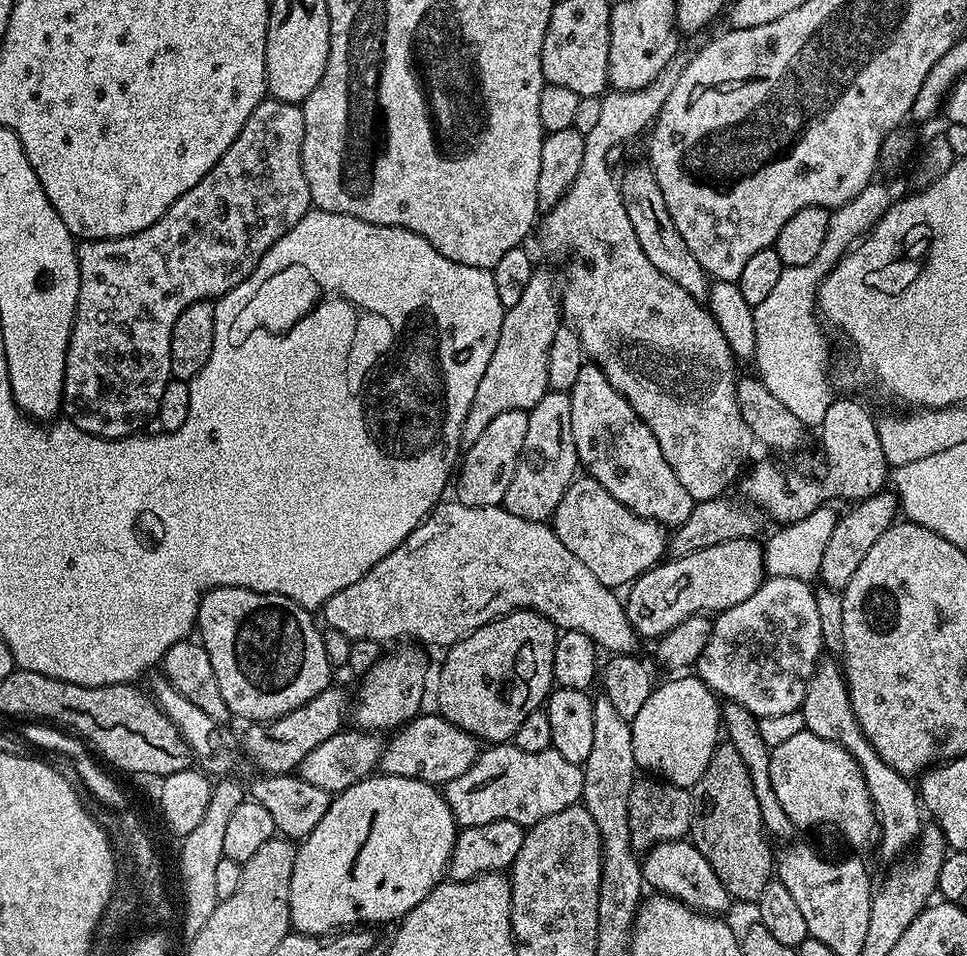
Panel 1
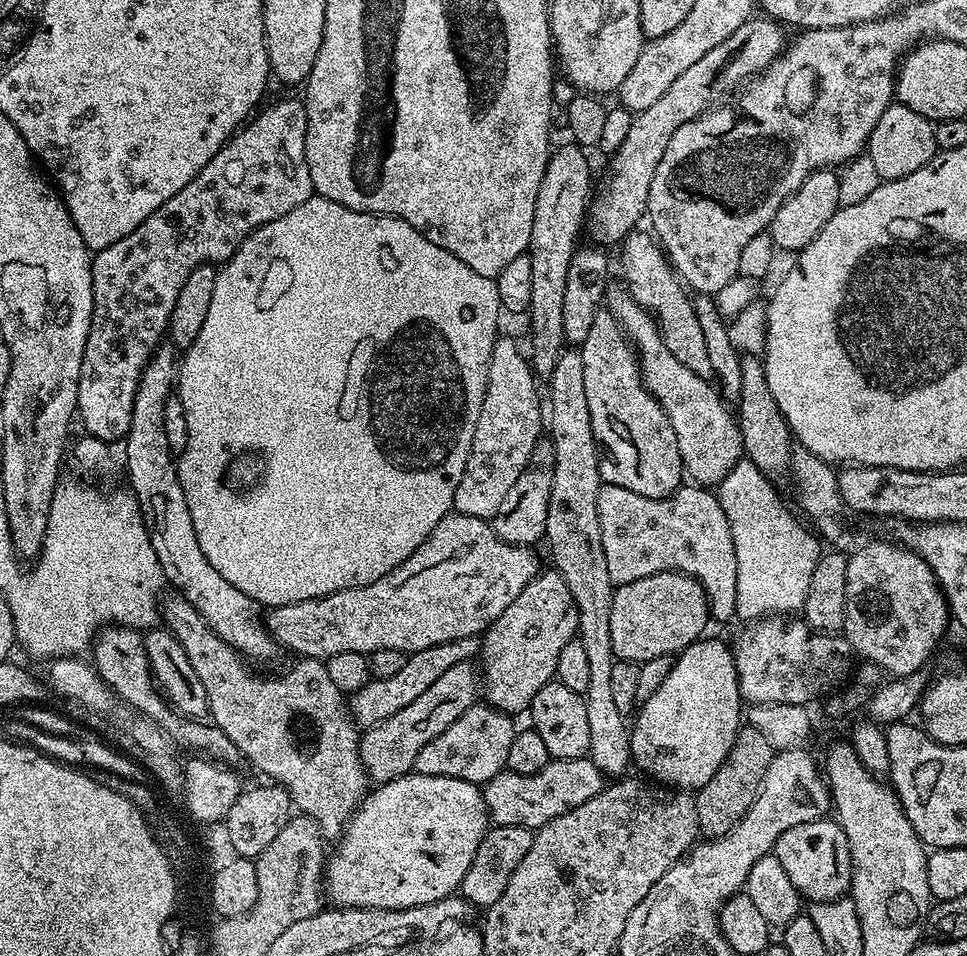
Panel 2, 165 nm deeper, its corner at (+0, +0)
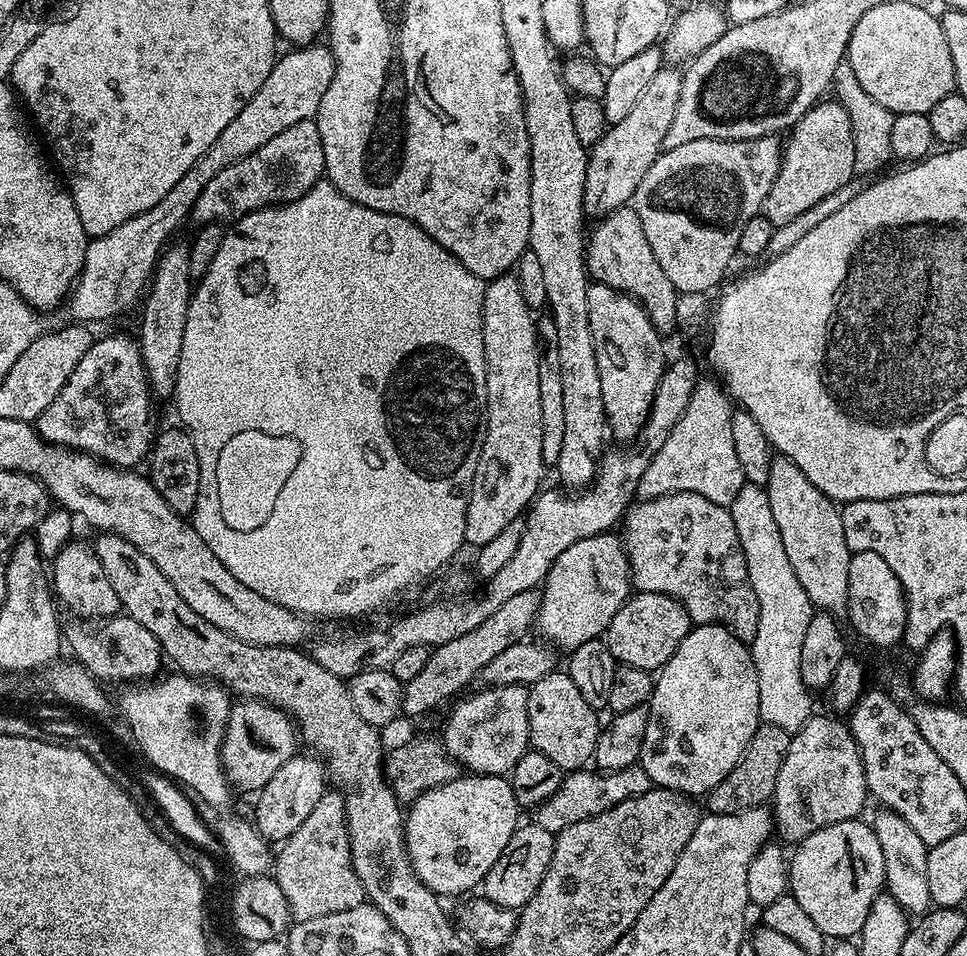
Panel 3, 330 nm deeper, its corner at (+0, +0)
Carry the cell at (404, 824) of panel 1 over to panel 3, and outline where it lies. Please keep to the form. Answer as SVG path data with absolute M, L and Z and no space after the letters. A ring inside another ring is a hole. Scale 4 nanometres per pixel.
M461 774L456 780L423 792L409 808L412 809L407 809L404 818L404 844L408 847L412 869L417 878L441 898L460 895L463 897L479 889L486 874L490 874L490 866L498 862L502 850L506 850L506 842L510 842L522 820L522 809L514 798L512 785L503 776Z

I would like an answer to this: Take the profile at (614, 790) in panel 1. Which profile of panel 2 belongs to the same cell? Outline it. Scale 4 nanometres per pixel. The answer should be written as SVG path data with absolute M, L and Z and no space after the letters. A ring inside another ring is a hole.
M561 351L558 362L554 362L554 374L547 377L548 396L546 392L546 428L552 431L550 441L553 446L554 474L553 486L550 489L549 510L546 513L546 524L543 539L548 542L552 551L551 567L559 572L562 582L570 590L574 598L574 606L578 606L578 638L586 650L586 663L590 666L590 686L584 696L586 702L586 722L590 725L590 750L588 756L598 766L598 770L608 778L620 778L633 763L632 734L625 713L614 706L614 697L610 686L610 670L614 663L610 646L610 606L614 585L610 578L610 569L606 567L606 554L602 554L602 530L598 530L598 490L601 486L600 452L594 438L594 430L590 426L590 406L586 403L586 381L582 371L582 358L579 351Z

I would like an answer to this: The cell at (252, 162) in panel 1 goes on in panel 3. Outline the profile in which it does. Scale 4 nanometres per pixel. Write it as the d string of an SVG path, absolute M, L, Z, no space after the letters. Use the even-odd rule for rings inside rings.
M315 119L294 122L294 126L289 126L286 130L282 130L282 134L270 138L270 142L266 142L266 146L258 146L258 150L254 150L254 154L226 166L226 170L222 170L222 174L210 178L210 182L206 182L206 190L202 190L202 194L198 194L198 202L194 202L191 219L196 220L197 225L219 224L228 222L231 216L239 218L259 208L269 208L271 204L285 204L291 200L298 200L302 194L306 194L306 190L321 183L323 176L322 137L318 135Z

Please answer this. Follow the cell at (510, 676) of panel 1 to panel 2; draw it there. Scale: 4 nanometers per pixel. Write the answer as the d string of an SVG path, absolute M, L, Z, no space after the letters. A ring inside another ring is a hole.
M555 570L541 571L526 585L522 594L518 594L518 598L514 598L514 602L510 602L510 606L506 606L506 610L502 610L502 614L498 614L498 618L489 624L488 631L483 633L478 653L483 699L499 712L527 713L531 709L534 694L538 694L542 686L554 679L558 658L566 642L577 639L579 631L578 606L574 606L574 598L566 582L562 582L559 572Z

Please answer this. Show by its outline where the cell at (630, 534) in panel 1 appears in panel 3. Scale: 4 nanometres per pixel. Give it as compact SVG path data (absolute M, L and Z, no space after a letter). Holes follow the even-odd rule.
M671 492L668 496L633 503L623 515L623 526L622 539L628 551L632 586L636 592L666 594L686 610L693 625L723 624L731 628L743 644L751 645L754 634L758 634L760 607L750 586L742 542L738 542L738 530L734 530L734 518L725 505L710 502L710 498L702 498L702 494Z

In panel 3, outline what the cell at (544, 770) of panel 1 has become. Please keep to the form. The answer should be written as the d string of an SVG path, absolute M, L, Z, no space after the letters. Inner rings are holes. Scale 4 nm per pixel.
M639 763L632 764L617 772L602 772L599 770L577 770L565 775L562 786L546 803L539 805L534 812L534 823L542 826L542 830L552 833L566 830L566 826L574 826L574 822L586 822L586 818L594 818L631 796L646 794L652 789L652 779L646 770L640 768Z

